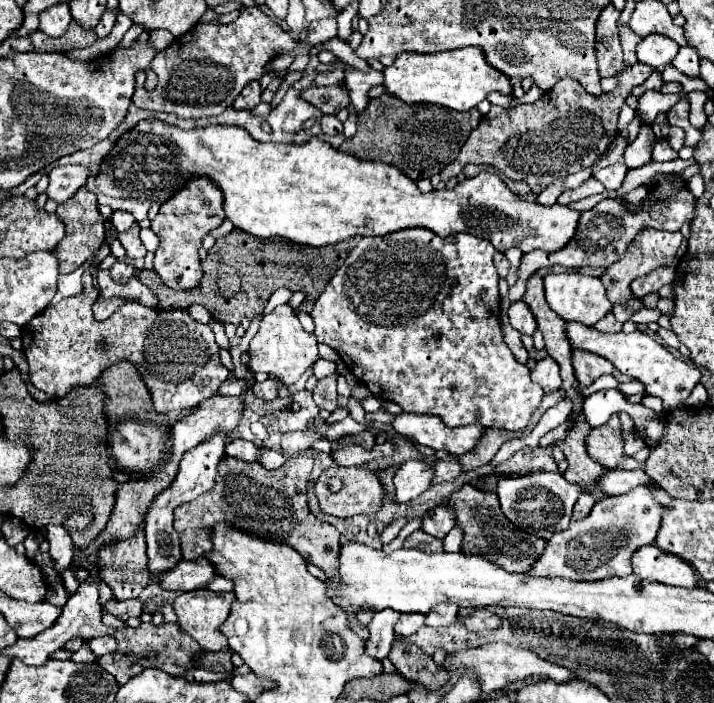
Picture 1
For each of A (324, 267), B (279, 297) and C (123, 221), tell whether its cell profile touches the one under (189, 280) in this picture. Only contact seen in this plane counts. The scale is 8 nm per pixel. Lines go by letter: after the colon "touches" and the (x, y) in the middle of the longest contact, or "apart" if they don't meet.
A: touches (200, 278)
B: apart
C: apart

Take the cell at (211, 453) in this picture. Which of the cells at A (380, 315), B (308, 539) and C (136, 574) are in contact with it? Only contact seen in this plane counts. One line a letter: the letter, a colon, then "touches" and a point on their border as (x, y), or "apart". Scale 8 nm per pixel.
A: apart
B: touches (191, 501)
C: touches (146, 553)

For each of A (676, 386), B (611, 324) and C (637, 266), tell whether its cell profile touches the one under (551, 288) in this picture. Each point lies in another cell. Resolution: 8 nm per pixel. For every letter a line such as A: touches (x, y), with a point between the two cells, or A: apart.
A: touches (580, 323)
B: touches (600, 319)
C: touches (605, 291)

